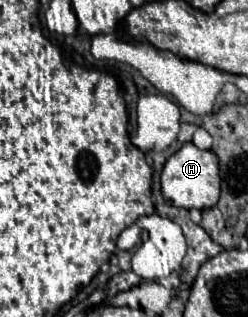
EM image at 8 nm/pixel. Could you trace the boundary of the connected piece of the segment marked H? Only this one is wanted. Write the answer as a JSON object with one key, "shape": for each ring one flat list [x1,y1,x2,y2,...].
{"shape":[[185,143,177,153,173,153,161,173,163,197,169,205,185,209,207,209,219,199,219,159,213,151,203,151,193,143]]}

